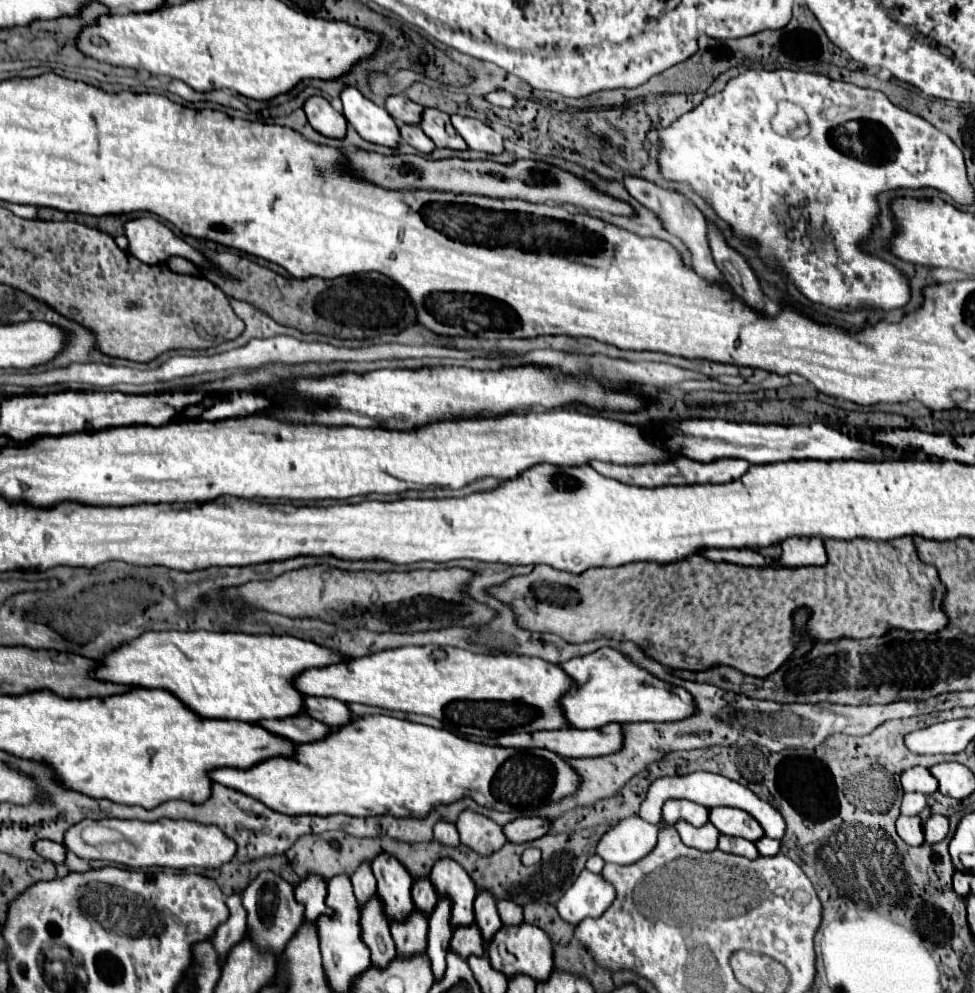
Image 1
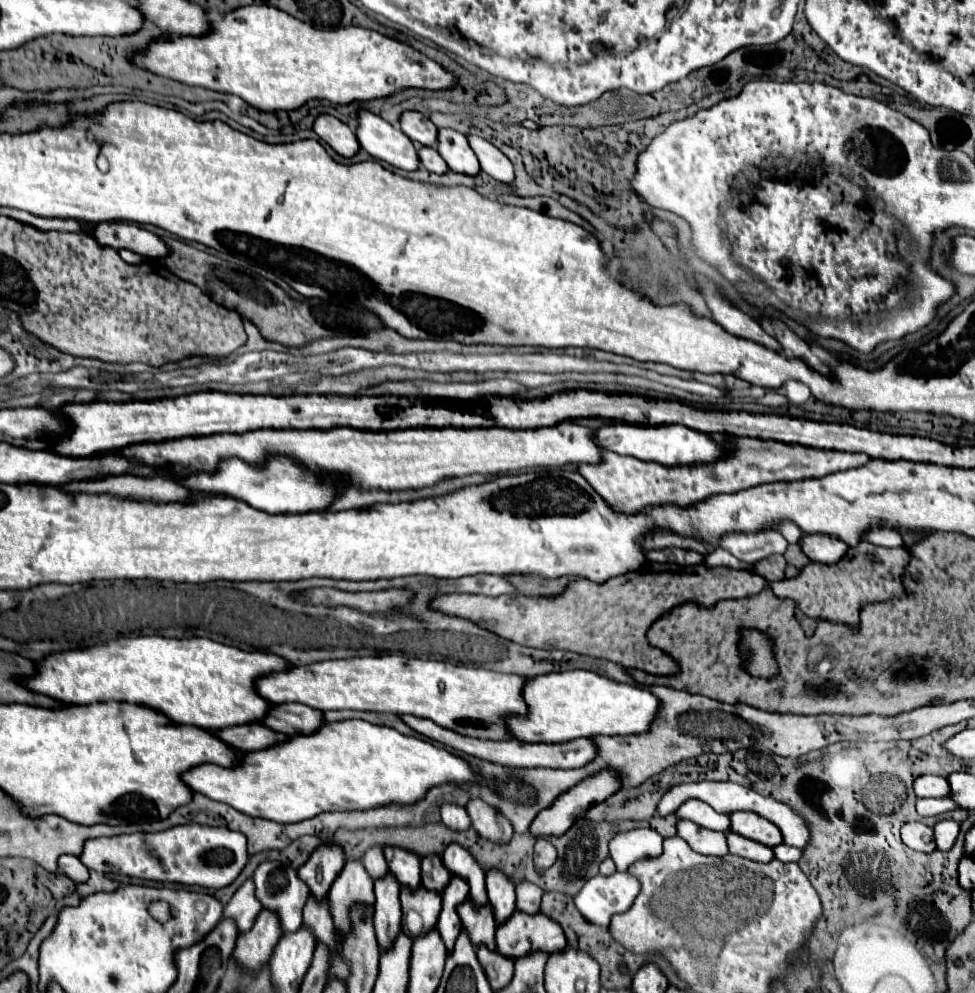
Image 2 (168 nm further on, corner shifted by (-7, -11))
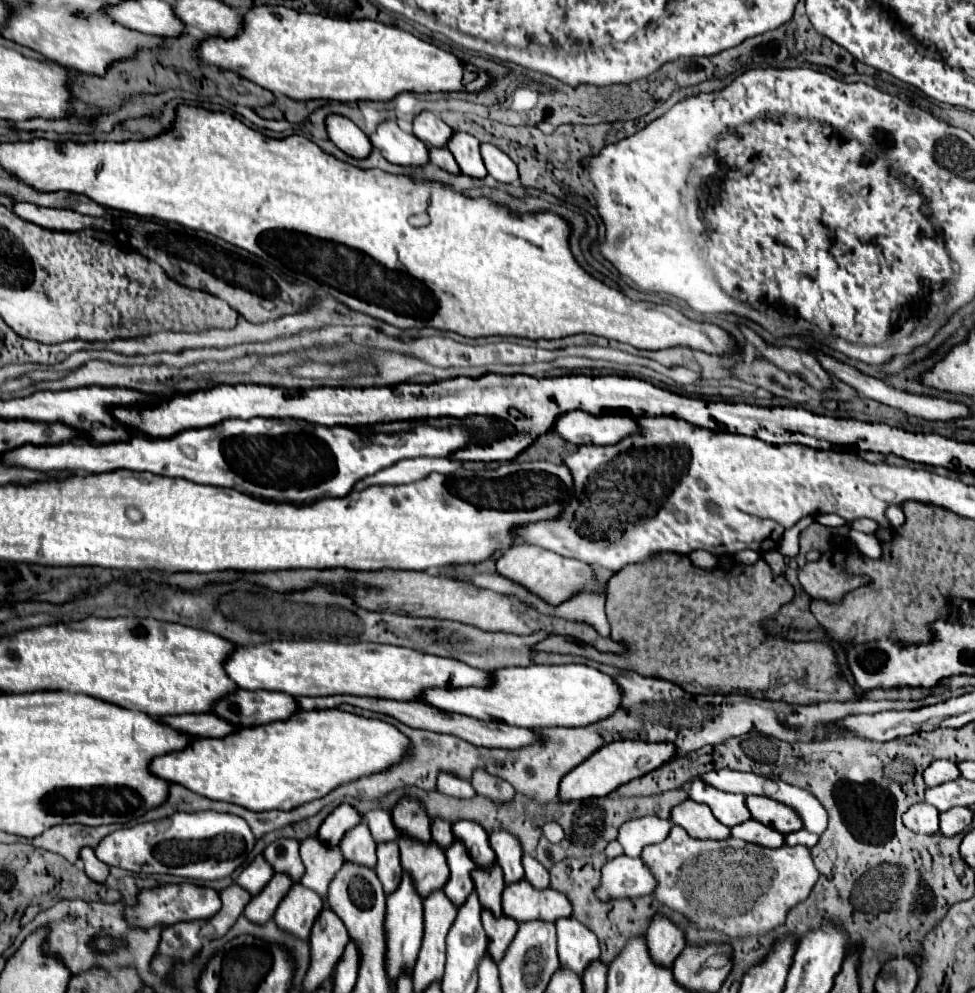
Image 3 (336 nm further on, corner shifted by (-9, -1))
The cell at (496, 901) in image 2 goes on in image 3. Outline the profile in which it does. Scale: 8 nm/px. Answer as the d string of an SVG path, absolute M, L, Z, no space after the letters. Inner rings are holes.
M497 830L489 836L491 840L491 848L495 850L495 856L497 856L497 862L499 866L503 868L503 874L505 874L505 882L517 882L523 878L523 866L521 866L521 844L519 840L505 832L505 830Z

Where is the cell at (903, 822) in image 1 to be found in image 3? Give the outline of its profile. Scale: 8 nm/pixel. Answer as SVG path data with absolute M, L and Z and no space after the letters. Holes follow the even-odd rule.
M919 802L913 804L905 814L903 814L903 824L913 830L913 832L921 832L921 834L935 834L939 832L939 810Z

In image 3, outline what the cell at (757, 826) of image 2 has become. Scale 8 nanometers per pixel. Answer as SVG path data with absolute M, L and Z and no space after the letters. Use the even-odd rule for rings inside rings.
M749 796L747 806L755 820L777 828L783 834L797 832L803 828L803 820L797 816L797 812L777 800L765 796Z

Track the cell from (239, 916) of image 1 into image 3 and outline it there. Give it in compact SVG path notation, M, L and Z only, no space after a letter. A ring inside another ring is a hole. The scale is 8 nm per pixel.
M259 854L243 872L241 872L241 876L237 878L237 884L241 886L241 888L245 888L249 894L259 894L265 886L267 886L267 882L273 878L273 874L275 874L275 870L273 870L273 866Z

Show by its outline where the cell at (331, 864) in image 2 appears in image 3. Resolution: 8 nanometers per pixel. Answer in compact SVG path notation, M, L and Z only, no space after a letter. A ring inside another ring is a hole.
M341 804L323 820L317 836L325 842L339 844L341 838L345 836L345 832L351 830L353 826L357 826L361 820L363 820L363 816L351 804Z

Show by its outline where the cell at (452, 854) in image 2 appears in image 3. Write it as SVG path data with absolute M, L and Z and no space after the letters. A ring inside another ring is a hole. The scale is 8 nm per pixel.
M457 820L457 824L453 824L453 834L455 838L463 840L473 862L489 868L495 860L495 852L493 848L489 848L489 834L485 830L479 828L479 824L473 824L473 820Z

